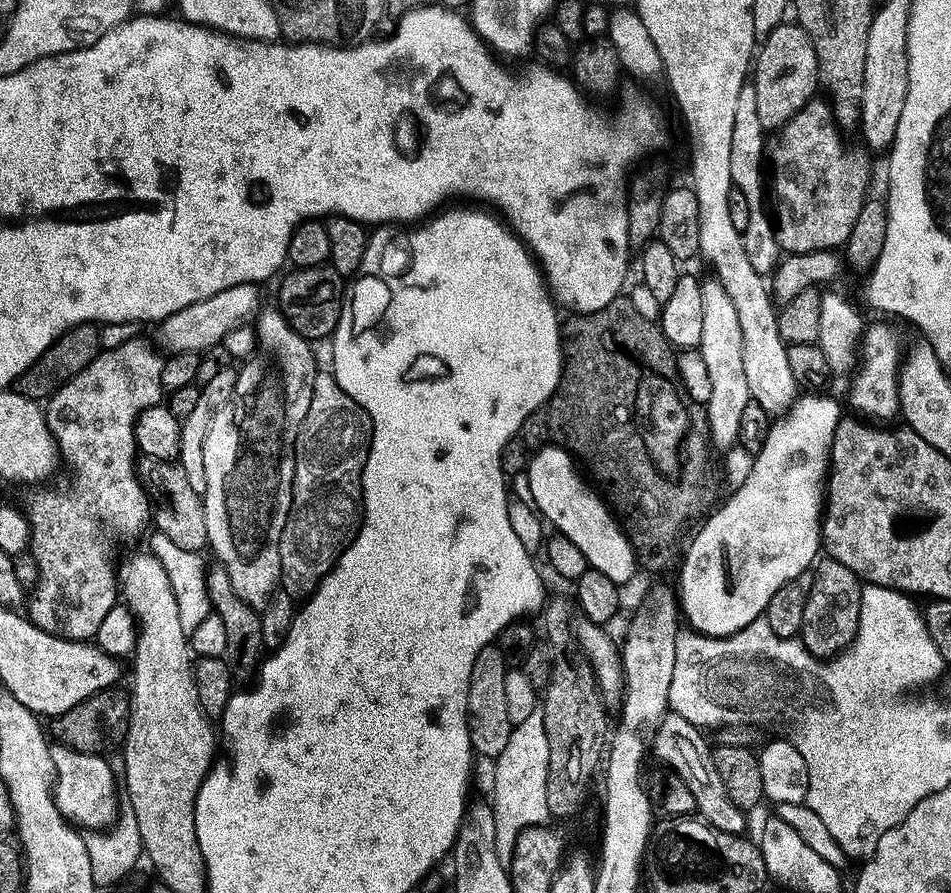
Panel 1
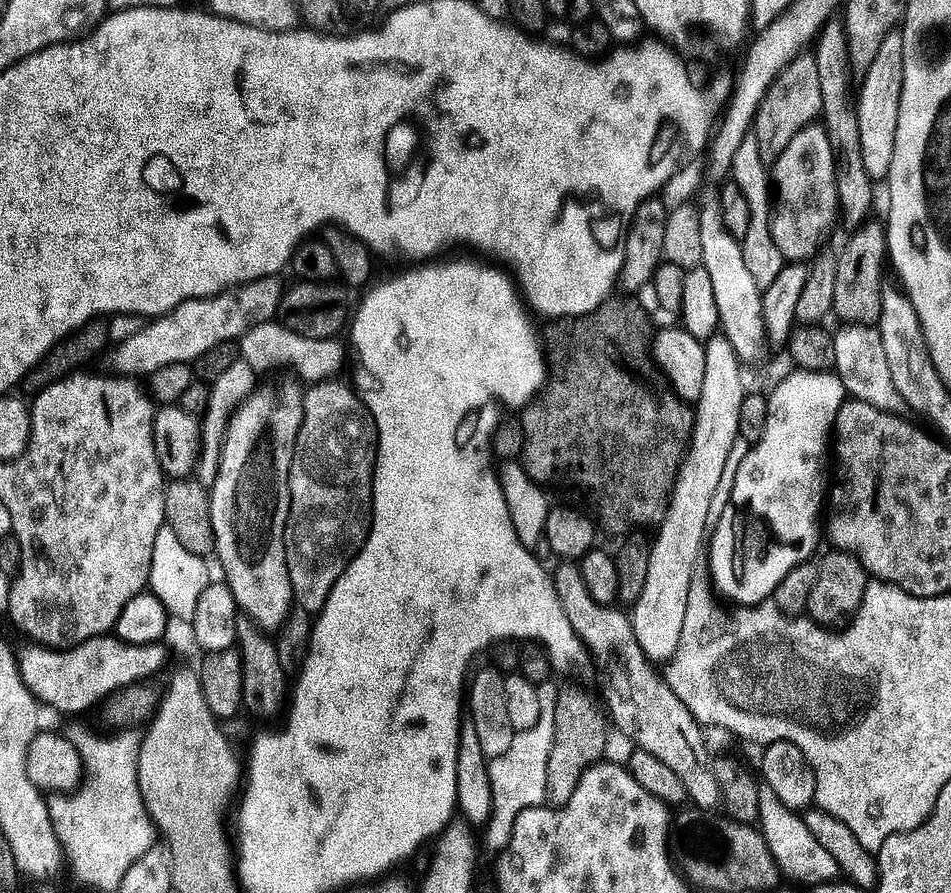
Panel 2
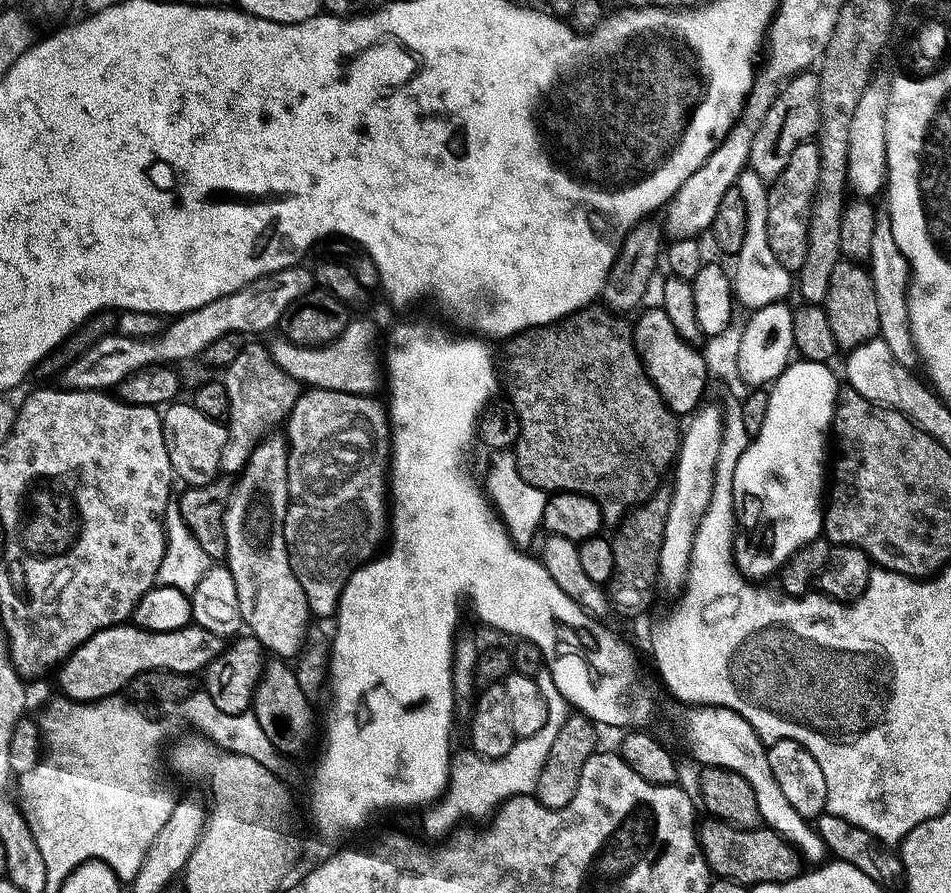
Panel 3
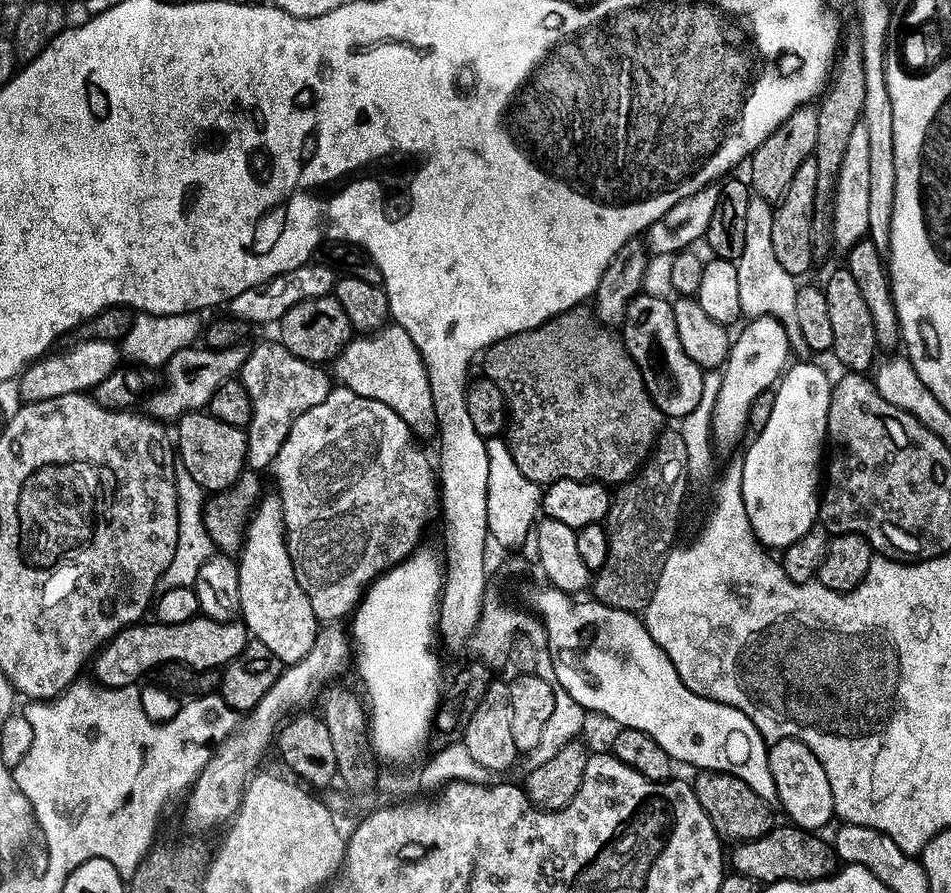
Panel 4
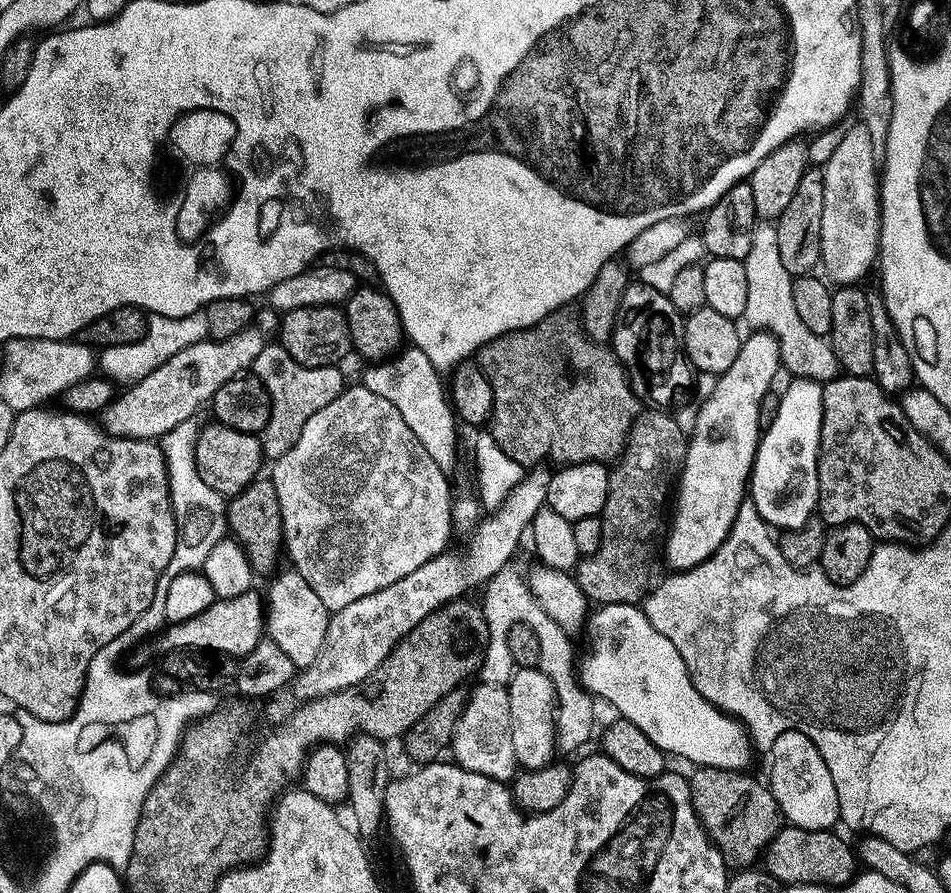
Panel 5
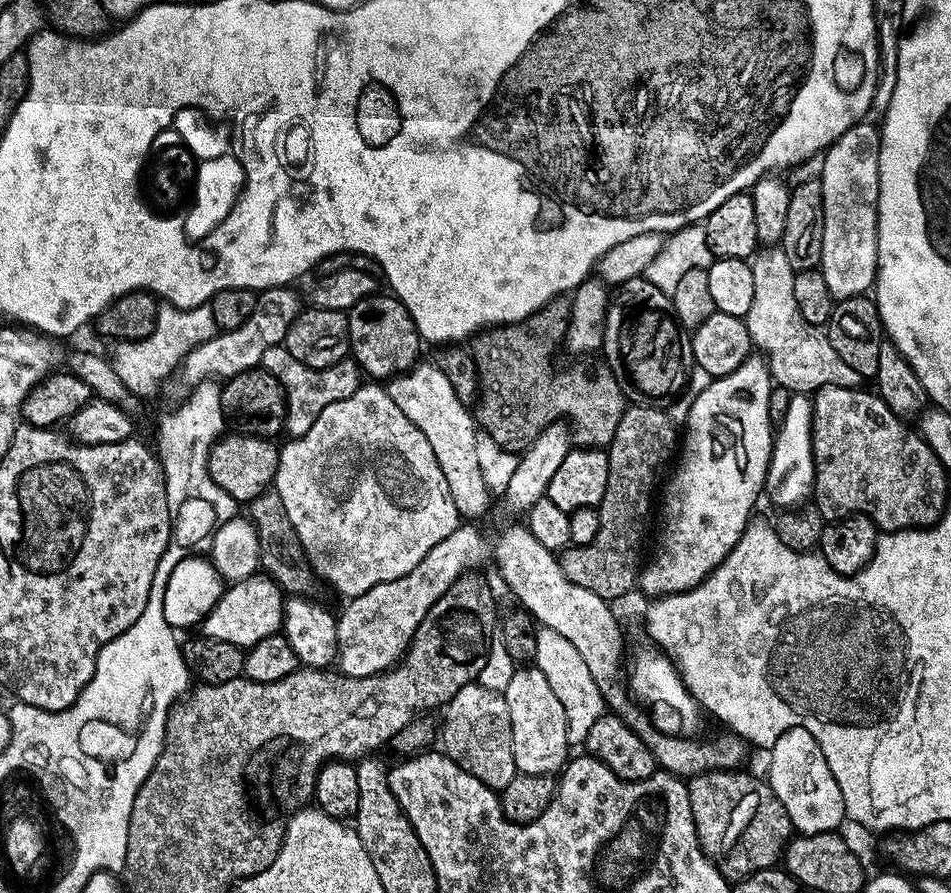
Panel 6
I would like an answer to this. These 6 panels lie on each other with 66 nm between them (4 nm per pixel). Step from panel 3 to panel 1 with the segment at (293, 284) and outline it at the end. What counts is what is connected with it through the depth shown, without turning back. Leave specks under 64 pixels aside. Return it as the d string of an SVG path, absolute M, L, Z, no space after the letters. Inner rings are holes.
M243 284L230 290L222 290L222 294L214 294L214 298L206 298L194 306L186 306L186 310L174 314L159 325L159 347L172 356L187 352L207 354L213 348L221 347L224 339L234 330L251 325L259 317L262 311L260 291L261 285Z

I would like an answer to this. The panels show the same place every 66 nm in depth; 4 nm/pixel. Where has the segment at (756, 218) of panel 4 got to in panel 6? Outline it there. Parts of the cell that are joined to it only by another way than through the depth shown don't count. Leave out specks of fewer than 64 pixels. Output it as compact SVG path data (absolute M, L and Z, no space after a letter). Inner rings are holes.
M765 247L751 265L754 270L754 306L750 306L746 319L752 343L766 357L773 381L796 394L815 393L825 384L860 388L860 375L834 354L827 331L803 318L794 298L797 272L790 266L783 247Z

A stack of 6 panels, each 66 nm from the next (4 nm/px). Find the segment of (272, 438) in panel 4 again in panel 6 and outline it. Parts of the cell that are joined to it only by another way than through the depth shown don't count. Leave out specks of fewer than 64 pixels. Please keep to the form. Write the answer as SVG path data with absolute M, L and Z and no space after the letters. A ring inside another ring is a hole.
M285 345L270 348L262 362L263 369L278 378L288 398L288 416L285 420L285 433L289 439L300 439L313 429L322 411L329 409L335 402L353 397L362 386L362 373L355 361L347 360L328 372L314 371L298 362Z

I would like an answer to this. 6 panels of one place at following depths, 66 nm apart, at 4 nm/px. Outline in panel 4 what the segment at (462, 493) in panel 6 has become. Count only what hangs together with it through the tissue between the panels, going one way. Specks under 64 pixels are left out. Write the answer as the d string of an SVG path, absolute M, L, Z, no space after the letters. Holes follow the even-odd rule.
M394 322L371 333L370 338L356 338L334 361L334 376L343 387L349 388L362 398L382 402L399 414L409 428L419 429L419 424L436 420L436 403L432 397L432 380L428 377L428 365L424 356L414 346L410 334Z

